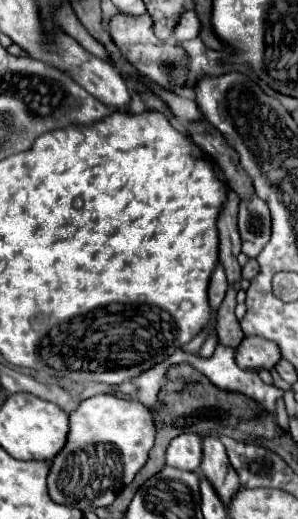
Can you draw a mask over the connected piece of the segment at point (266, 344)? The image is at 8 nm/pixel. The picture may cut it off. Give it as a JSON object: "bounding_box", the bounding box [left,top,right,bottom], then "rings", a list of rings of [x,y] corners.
{"bounding_box":[236,337,278,369],"rings":[[[244,337],[236,349],[236,363],[242,369],[272,369],[278,361],[278,347],[266,339]]]}

